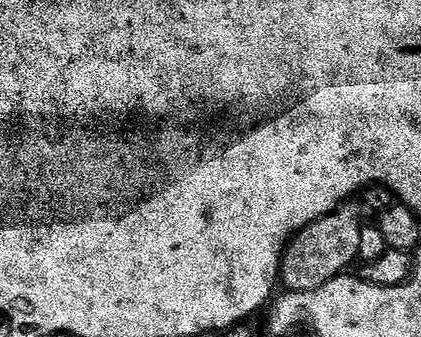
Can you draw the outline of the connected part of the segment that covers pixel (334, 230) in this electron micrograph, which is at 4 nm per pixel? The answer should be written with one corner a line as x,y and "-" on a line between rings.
344,203
329,215
309,223
292,237
279,264
279,281
288,293
304,293
317,287
325,287
335,277
344,276
351,264
359,261
361,251
361,231
365,224
360,206

